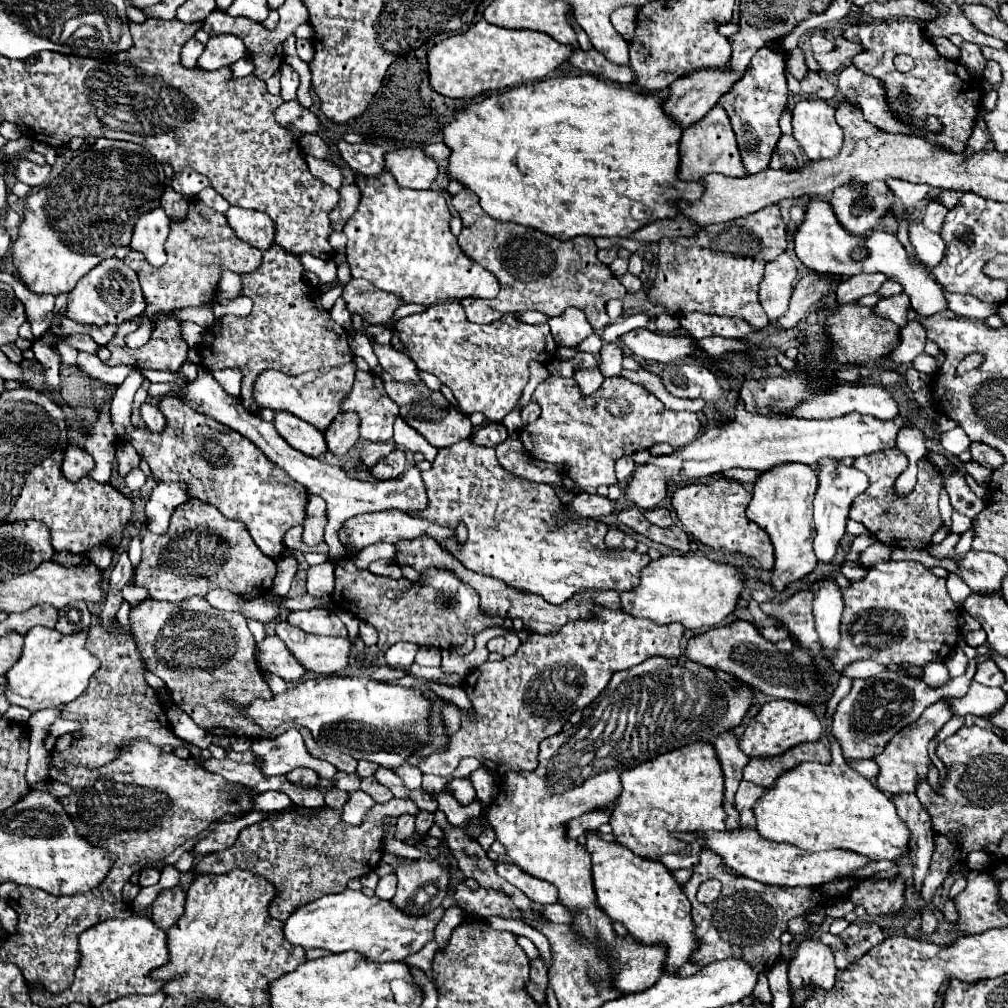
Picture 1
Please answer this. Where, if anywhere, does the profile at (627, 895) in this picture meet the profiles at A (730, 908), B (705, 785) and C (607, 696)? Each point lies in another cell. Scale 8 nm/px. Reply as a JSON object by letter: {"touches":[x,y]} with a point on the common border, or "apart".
{"A":{"touches":[691,921]},"B":{"touches":[635,852]},"C":{"touches":[653,944]}}

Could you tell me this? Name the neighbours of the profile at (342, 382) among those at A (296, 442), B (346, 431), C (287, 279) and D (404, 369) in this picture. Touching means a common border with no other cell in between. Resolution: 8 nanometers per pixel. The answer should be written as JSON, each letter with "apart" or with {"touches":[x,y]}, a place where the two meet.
{"A":{"touches":[302,420]},"B":{"touches":[331,422]},"C":{"touches":[289,375]},"D":"apart"}

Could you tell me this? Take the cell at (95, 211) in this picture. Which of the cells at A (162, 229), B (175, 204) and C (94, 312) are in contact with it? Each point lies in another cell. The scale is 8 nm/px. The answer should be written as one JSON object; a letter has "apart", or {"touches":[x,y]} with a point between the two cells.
{"A":{"touches":[137,220]},"B":{"touches":[161,196]},"C":{"touches":[88,272]}}

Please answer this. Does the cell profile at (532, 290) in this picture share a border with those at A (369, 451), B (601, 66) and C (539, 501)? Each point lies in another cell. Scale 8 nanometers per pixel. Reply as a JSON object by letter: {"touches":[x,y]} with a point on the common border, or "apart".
{"A":"apart","B":"apart","C":"apart"}

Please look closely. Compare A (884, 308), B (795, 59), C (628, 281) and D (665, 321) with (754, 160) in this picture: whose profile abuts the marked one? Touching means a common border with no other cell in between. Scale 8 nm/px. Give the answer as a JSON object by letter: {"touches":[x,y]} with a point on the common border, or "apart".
{"A":"apart","B":{"touches":[786,61]},"C":"apart","D":"apart"}

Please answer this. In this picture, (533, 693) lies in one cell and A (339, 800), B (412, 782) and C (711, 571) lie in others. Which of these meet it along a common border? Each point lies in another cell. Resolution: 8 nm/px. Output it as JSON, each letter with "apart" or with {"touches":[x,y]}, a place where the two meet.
{"A":"apart","B":{"touches":[418,768]},"C":{"touches":[654,621]}}

